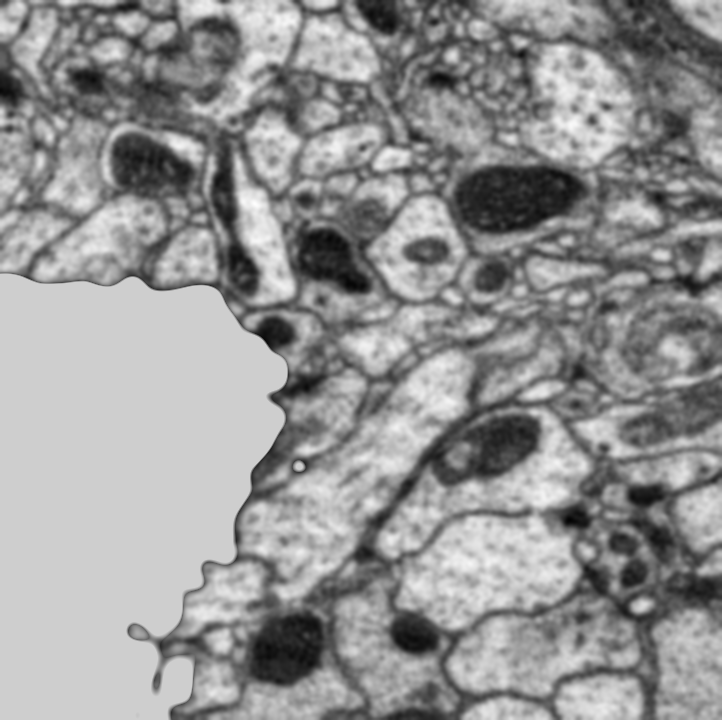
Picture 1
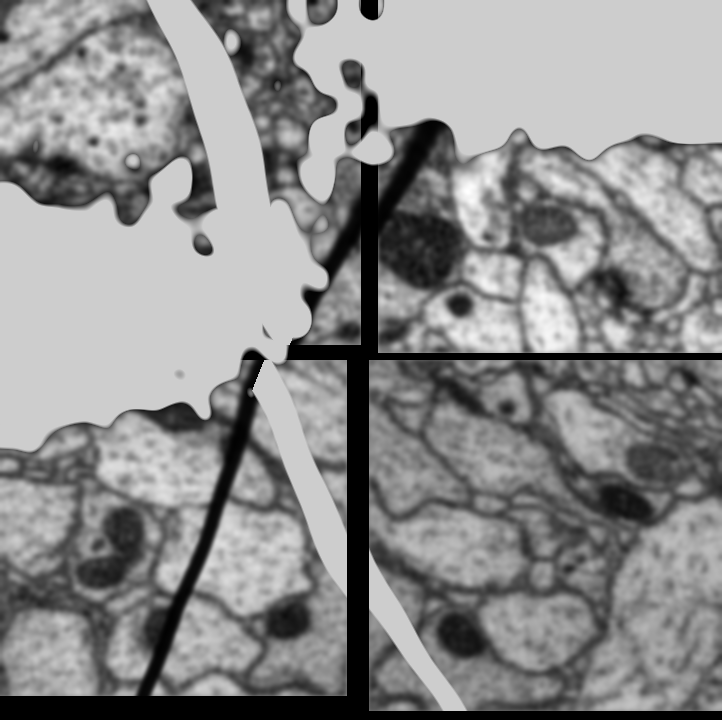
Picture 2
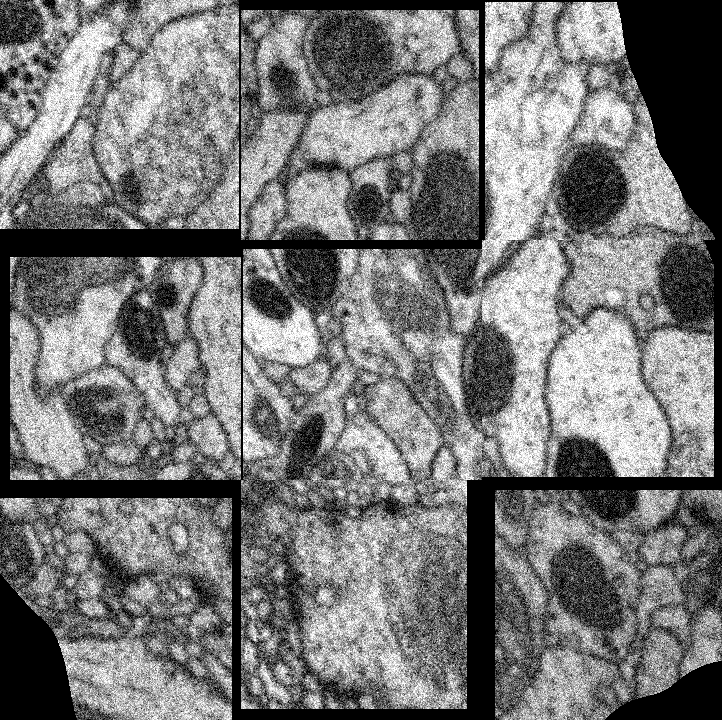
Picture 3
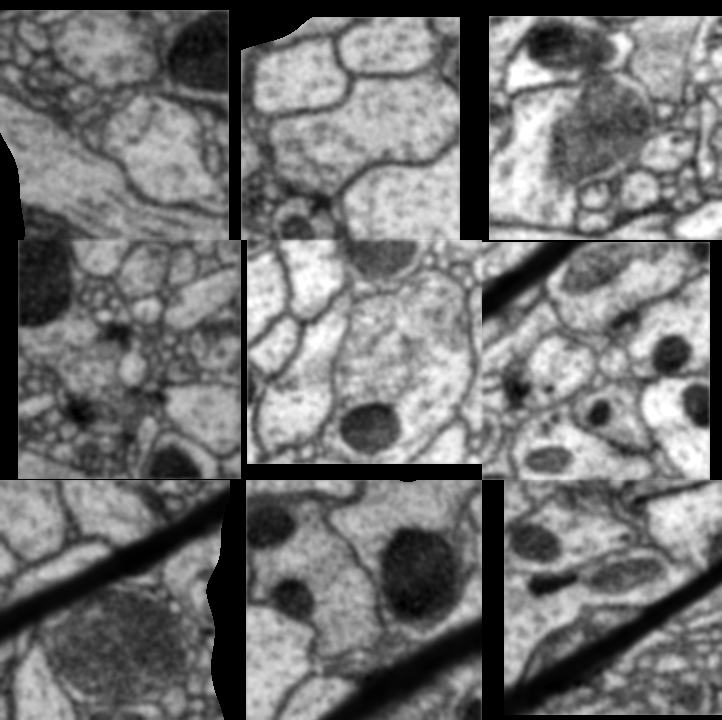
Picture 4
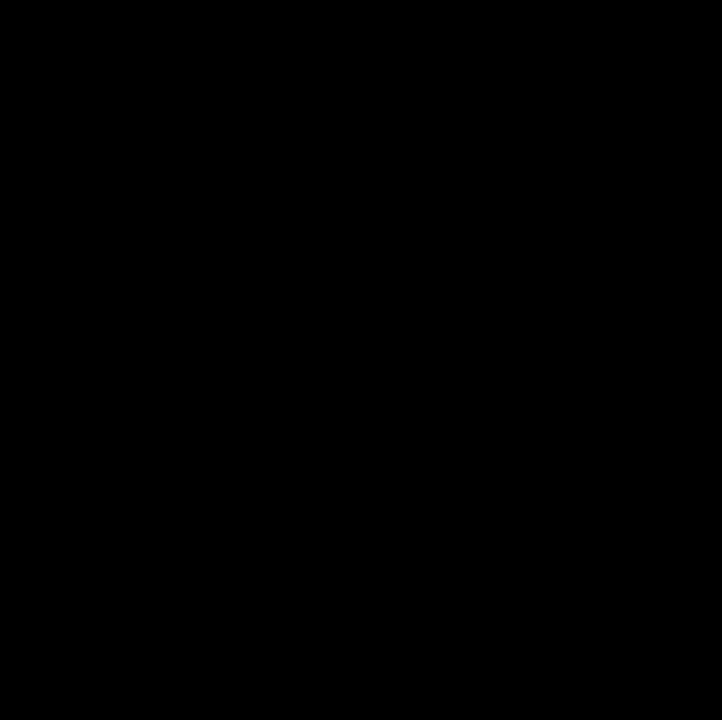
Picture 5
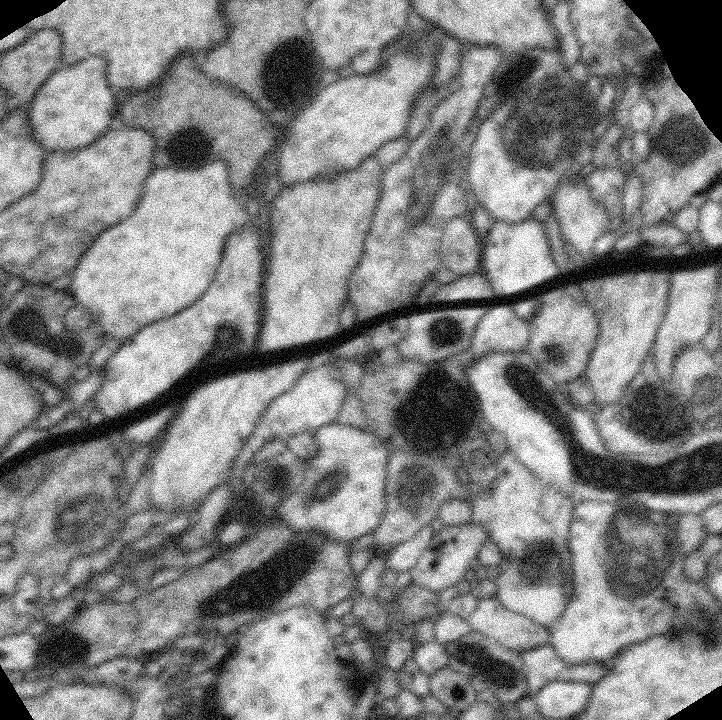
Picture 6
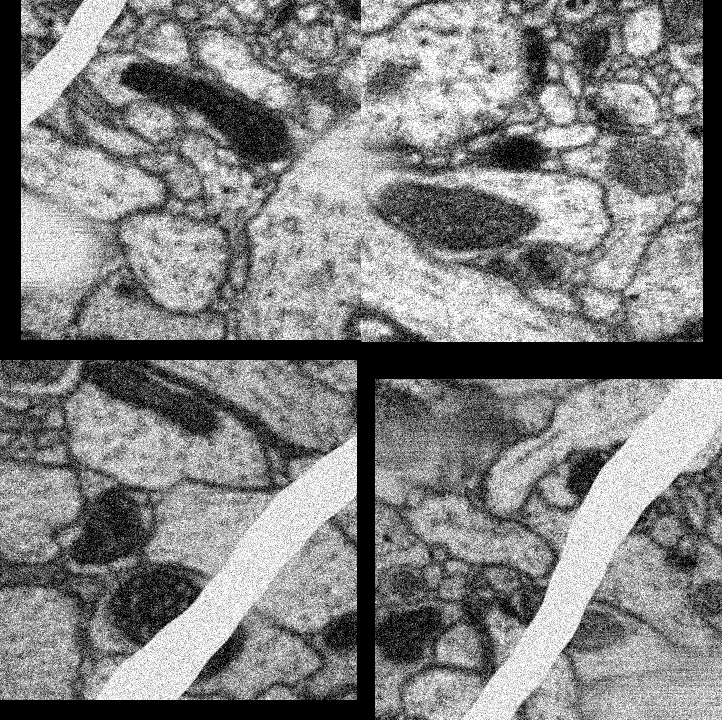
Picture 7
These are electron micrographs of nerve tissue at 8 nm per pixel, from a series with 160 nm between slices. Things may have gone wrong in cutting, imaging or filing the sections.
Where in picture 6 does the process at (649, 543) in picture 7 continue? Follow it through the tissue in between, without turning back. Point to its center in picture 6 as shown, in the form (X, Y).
(686, 318)

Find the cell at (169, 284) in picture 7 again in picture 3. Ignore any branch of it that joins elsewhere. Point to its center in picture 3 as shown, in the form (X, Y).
(599, 26)

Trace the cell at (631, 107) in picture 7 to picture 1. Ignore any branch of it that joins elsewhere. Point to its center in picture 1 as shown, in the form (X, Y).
(345, 148)

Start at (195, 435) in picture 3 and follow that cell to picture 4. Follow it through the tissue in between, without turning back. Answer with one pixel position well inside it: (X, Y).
(143, 272)

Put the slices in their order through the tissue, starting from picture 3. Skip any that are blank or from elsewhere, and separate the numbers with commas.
3, 4, 1, 6, 2, 7

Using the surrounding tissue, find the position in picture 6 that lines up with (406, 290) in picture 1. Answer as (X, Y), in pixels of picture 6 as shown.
(349, 424)

